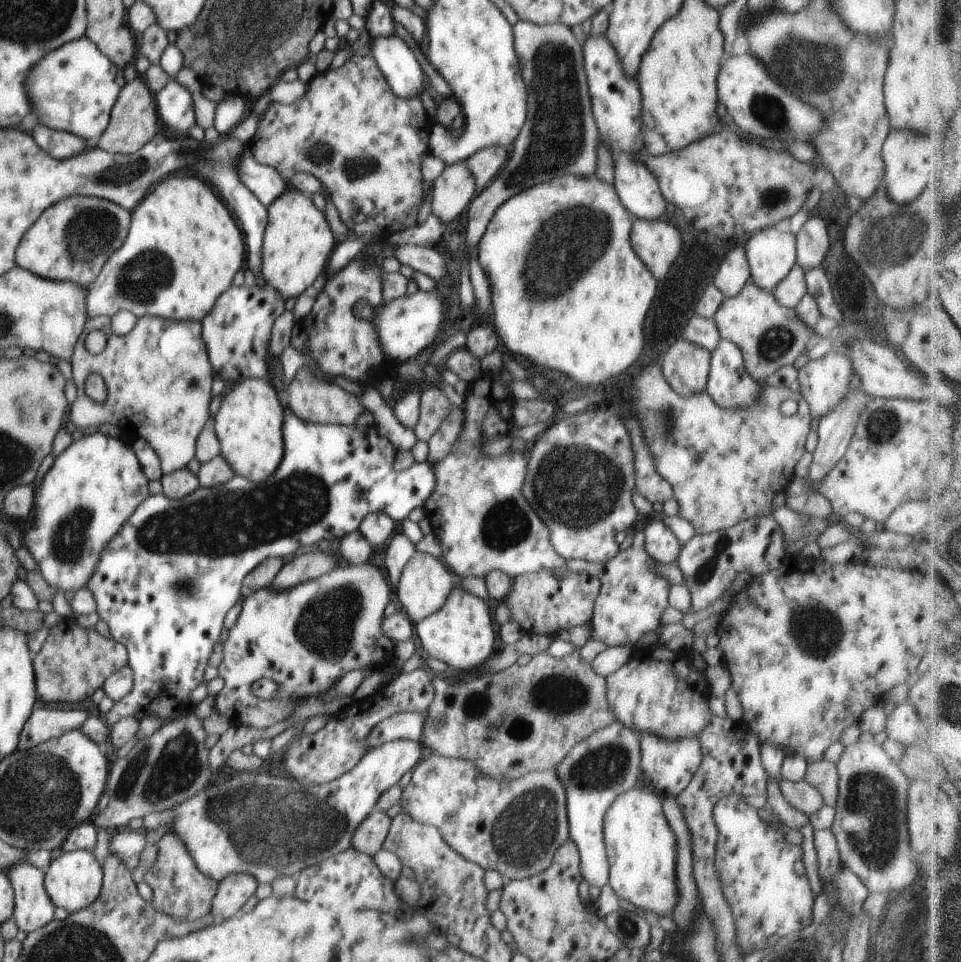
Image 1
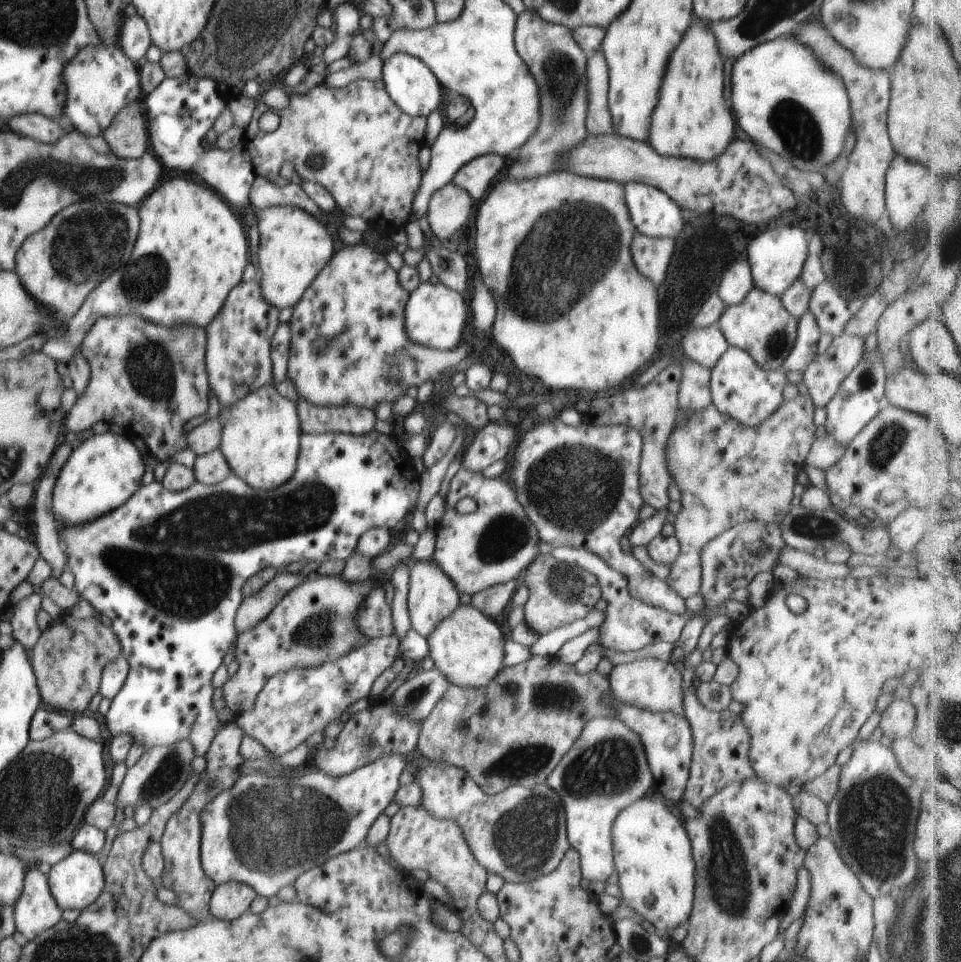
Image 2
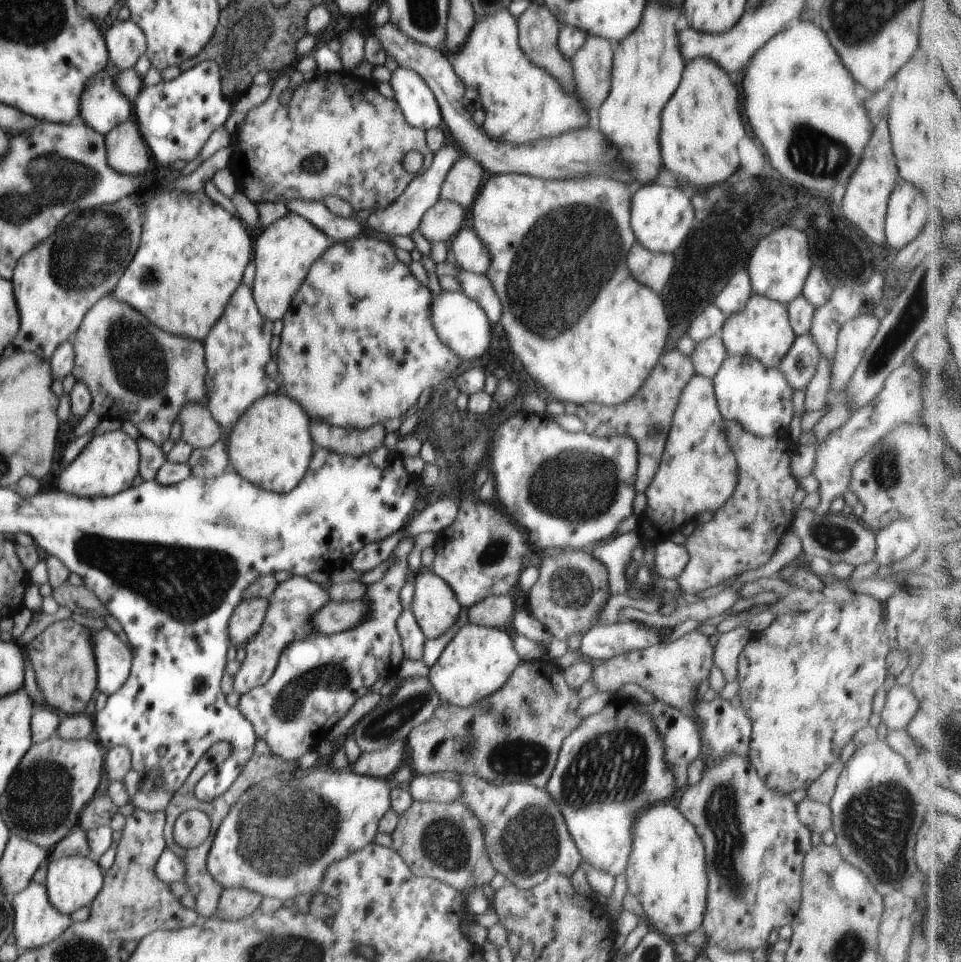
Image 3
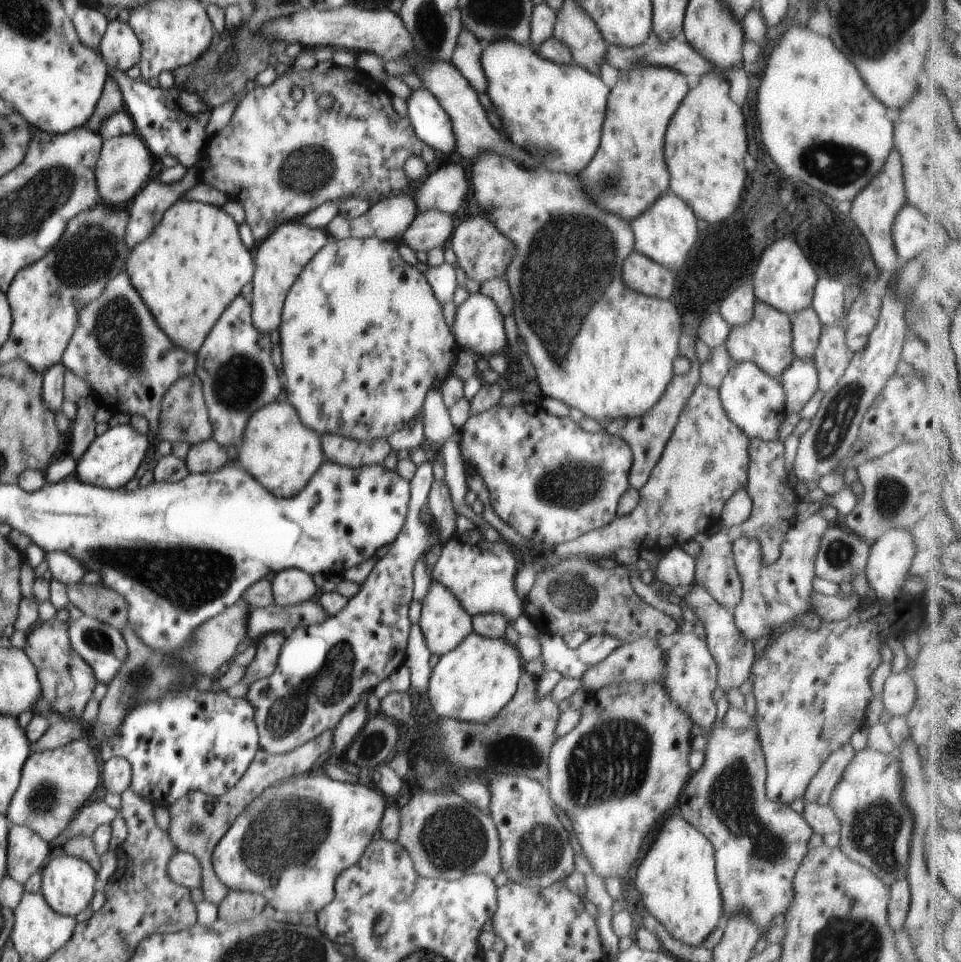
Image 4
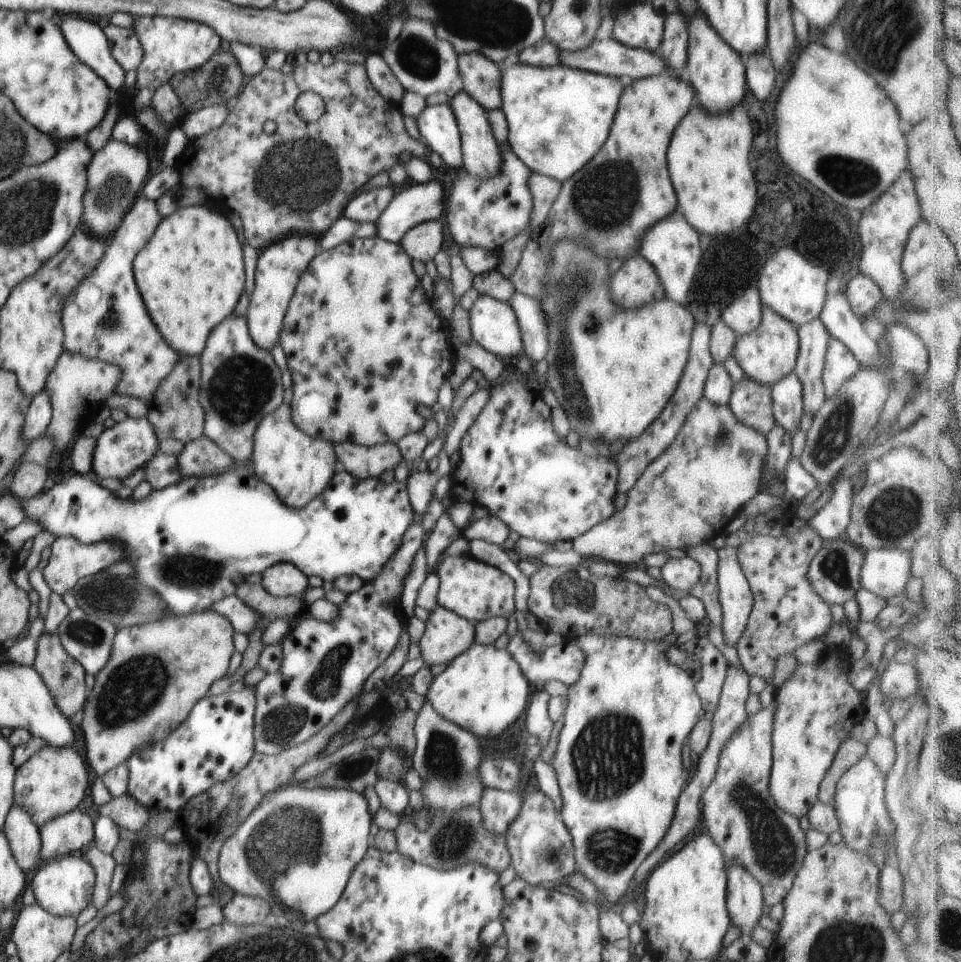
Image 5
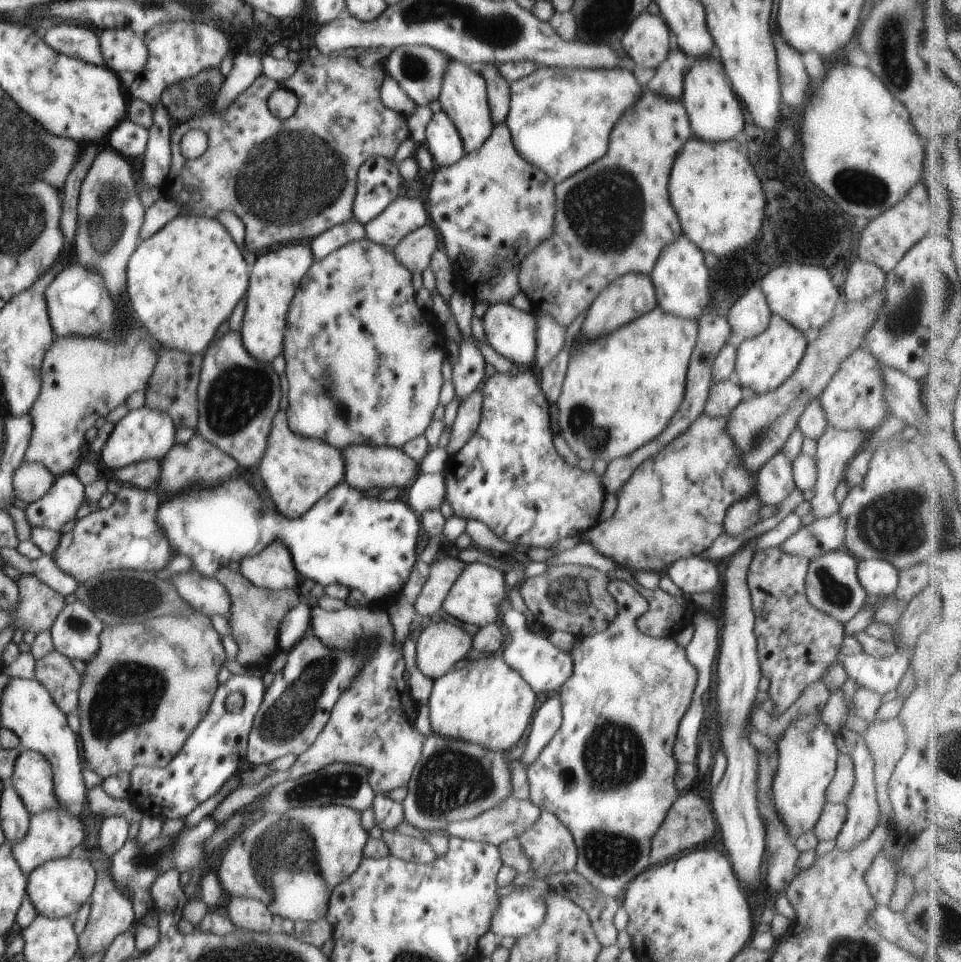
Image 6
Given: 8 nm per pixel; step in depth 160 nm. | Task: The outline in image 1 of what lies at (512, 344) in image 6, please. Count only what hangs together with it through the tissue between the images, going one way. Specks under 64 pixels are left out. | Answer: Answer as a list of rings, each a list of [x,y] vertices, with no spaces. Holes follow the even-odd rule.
[[[419,290],[413,296],[401,296],[387,301],[384,309],[370,308],[368,320],[375,323],[375,329],[379,338],[382,352],[394,365],[404,363],[406,360],[416,357],[419,352],[430,346],[436,337],[436,332],[444,324],[444,306],[436,290],[423,292]]]

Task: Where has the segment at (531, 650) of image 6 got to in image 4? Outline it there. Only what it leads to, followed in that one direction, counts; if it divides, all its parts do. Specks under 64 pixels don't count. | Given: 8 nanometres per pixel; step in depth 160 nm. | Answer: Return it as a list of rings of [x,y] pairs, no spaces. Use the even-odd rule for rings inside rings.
[[[540,632],[538,636],[542,644],[544,670],[558,672],[562,678],[578,680],[622,644],[610,634],[594,634],[578,648],[568,648],[560,635]]]

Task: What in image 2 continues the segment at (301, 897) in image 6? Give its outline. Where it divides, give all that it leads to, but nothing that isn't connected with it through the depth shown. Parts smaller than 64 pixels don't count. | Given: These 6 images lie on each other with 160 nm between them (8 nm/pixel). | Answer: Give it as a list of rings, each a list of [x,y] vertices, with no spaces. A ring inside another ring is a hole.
[[[392,754],[392,756],[384,756],[378,760],[354,770],[351,774],[346,774],[342,777],[331,776],[324,774],[322,770],[300,770],[300,774],[288,774],[288,778],[280,773],[282,767],[276,766],[272,771],[252,770],[249,774],[242,775],[242,778],[228,790],[224,790],[222,794],[218,794],[204,810],[200,812],[200,822],[202,822],[202,838],[200,844],[201,864],[204,873],[217,886],[228,882],[238,882],[240,884],[249,885],[257,895],[270,898],[278,894],[280,888],[294,885],[300,873],[312,869],[314,866],[339,856],[340,854],[349,852],[354,848],[359,847],[368,836],[372,828],[372,824],[384,813],[385,809],[390,805],[399,790],[400,774],[408,767],[410,756],[400,756],[400,754]]]

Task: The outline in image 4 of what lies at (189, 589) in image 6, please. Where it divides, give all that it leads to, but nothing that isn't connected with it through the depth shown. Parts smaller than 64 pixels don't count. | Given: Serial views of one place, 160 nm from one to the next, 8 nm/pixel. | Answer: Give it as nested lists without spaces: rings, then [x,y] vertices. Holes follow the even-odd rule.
[[[317,600],[291,606],[277,606],[275,603],[260,607],[250,606],[246,618],[247,640],[257,642],[259,638],[277,632],[290,635],[298,628],[322,624],[328,618]]]

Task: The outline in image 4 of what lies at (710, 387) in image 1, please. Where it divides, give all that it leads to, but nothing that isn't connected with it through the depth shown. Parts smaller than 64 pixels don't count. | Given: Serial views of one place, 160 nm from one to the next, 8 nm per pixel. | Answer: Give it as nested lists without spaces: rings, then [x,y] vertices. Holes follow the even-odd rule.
[[[740,362],[722,380],[719,396],[728,418],[748,439],[777,441],[780,426],[788,416],[786,398],[779,380],[762,372],[754,362]]]

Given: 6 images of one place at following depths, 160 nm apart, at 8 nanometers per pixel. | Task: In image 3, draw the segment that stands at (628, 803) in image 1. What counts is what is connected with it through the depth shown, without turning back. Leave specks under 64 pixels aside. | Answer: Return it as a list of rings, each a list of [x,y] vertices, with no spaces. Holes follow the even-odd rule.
[[[672,804],[647,806],[632,825],[632,846],[625,874],[627,890],[640,901],[650,927],[673,940],[700,928],[707,905],[708,875],[702,839]]]

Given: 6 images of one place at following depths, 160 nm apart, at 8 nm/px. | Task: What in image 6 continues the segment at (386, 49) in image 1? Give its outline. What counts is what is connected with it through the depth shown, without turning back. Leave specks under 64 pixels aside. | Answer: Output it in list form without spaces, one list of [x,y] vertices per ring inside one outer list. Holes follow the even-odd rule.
[[[444,111],[434,113],[426,126],[424,146],[438,167],[452,166],[466,153],[459,130]]]

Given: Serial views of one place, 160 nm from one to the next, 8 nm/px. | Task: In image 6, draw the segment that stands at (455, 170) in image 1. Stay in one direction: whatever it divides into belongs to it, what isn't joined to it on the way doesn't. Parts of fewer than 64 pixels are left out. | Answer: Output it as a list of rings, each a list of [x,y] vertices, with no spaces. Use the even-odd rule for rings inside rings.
[[[424,225],[410,231],[394,248],[395,257],[411,273],[422,273],[430,266],[432,255],[438,248],[436,230]]]

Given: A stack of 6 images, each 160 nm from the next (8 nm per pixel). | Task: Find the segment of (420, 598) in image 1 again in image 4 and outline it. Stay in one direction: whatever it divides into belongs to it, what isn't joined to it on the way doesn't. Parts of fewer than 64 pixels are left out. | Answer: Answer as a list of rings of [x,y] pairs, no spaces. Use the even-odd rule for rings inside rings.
[[[432,581],[430,590],[421,604],[422,616],[420,616],[419,626],[432,656],[442,657],[444,654],[448,654],[456,649],[456,646],[460,646],[460,642],[463,642],[464,638],[473,632],[471,617],[464,612],[464,608],[460,606],[454,594],[446,586],[440,585],[440,582]]]

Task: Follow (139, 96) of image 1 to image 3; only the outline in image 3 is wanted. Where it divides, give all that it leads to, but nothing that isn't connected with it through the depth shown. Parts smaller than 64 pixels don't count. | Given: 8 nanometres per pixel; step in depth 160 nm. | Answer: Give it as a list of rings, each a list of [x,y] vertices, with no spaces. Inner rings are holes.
[[[134,117],[105,134],[105,145],[107,163],[117,173],[130,175],[132,178],[146,172],[150,162],[153,164],[149,148]]]

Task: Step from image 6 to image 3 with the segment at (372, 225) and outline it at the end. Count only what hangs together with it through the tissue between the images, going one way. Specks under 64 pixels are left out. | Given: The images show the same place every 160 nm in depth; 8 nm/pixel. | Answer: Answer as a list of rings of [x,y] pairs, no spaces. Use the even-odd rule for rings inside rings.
[[[463,156],[448,171],[440,198],[457,202],[463,209],[468,208],[479,195],[486,176],[485,170],[472,157]]]

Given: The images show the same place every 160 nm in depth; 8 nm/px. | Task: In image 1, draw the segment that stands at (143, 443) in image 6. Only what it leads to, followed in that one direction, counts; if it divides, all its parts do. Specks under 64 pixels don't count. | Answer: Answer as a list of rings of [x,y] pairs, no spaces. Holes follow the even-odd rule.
[[[89,431],[65,448],[55,459],[52,468],[44,474],[33,498],[34,517],[31,529],[21,533],[22,547],[26,548],[38,565],[40,574],[54,592],[76,592],[83,589],[96,570],[101,552],[116,536],[123,524],[134,514],[136,507],[150,496],[149,478],[139,458],[120,438]]]

